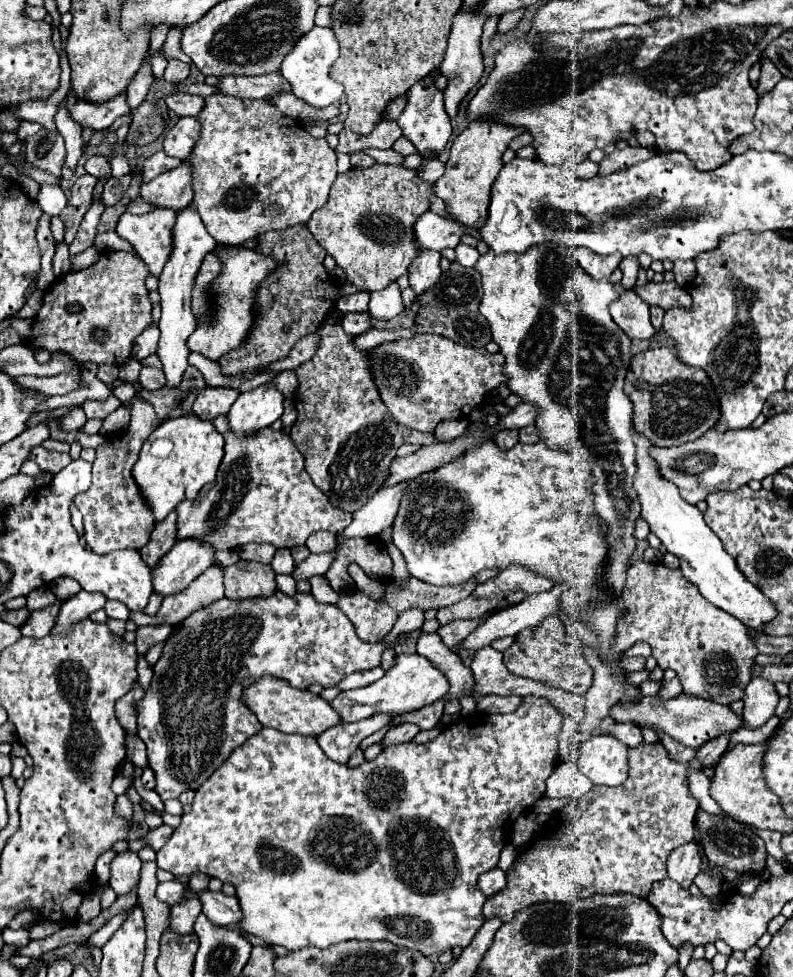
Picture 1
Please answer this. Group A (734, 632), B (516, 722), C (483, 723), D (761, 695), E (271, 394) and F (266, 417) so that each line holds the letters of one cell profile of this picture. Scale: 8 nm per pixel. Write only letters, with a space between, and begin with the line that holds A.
A
B C
D
E F

